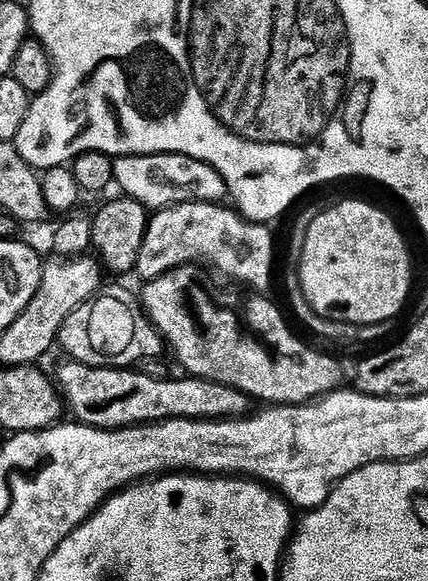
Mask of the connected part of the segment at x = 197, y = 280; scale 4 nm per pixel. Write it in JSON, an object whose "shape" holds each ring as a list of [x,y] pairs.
{"shape":[[[188,265],[186,267],[178,267],[169,273],[165,273],[156,279],[148,279],[142,284],[143,293],[141,292],[141,302],[143,311],[147,315],[149,322],[159,331],[166,350],[175,354],[175,359],[184,367],[188,376],[197,379],[208,379],[214,383],[220,383],[226,387],[237,389],[241,393],[245,393],[252,400],[258,401],[263,405],[286,405],[288,403],[310,403],[316,399],[322,399],[323,396],[331,394],[333,391],[340,390],[343,379],[343,371],[339,368],[339,363],[335,359],[330,359],[327,355],[322,355],[319,351],[314,351],[311,347],[306,347],[293,332],[287,328],[287,323],[283,320],[283,315],[267,300],[267,297],[251,297],[255,299],[230,299],[227,295],[219,295],[219,291],[213,284],[207,280],[208,272],[199,265]]]}

